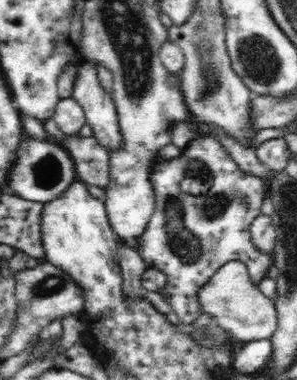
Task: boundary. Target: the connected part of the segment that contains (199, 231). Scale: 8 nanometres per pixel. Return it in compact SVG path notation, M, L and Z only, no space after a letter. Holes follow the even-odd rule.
M197 129L197 133L199 133L198 138L195 136L183 148L181 156L172 159L159 159L153 164L150 179L155 191L155 210L150 216L145 232L142 232L141 236L136 238L137 246L134 247L145 259L145 265L148 268L155 267L167 277L167 286L158 294L164 296L174 312L178 314L180 321L185 324L193 323L203 314L197 294L199 294L201 286L207 284L209 278L223 264L227 264L231 260L240 260L243 264L246 264L253 284L257 285L267 276L269 267L274 264L274 257L271 254L263 254L254 247L250 233L251 222L259 214L262 214L261 206L263 206L265 196L268 195L268 188L265 187L263 178L241 170L213 133L199 129ZM192 160L201 160L204 162L205 168L208 168L209 190L204 195L190 195L182 192L179 187L181 180L186 176L186 166Z

